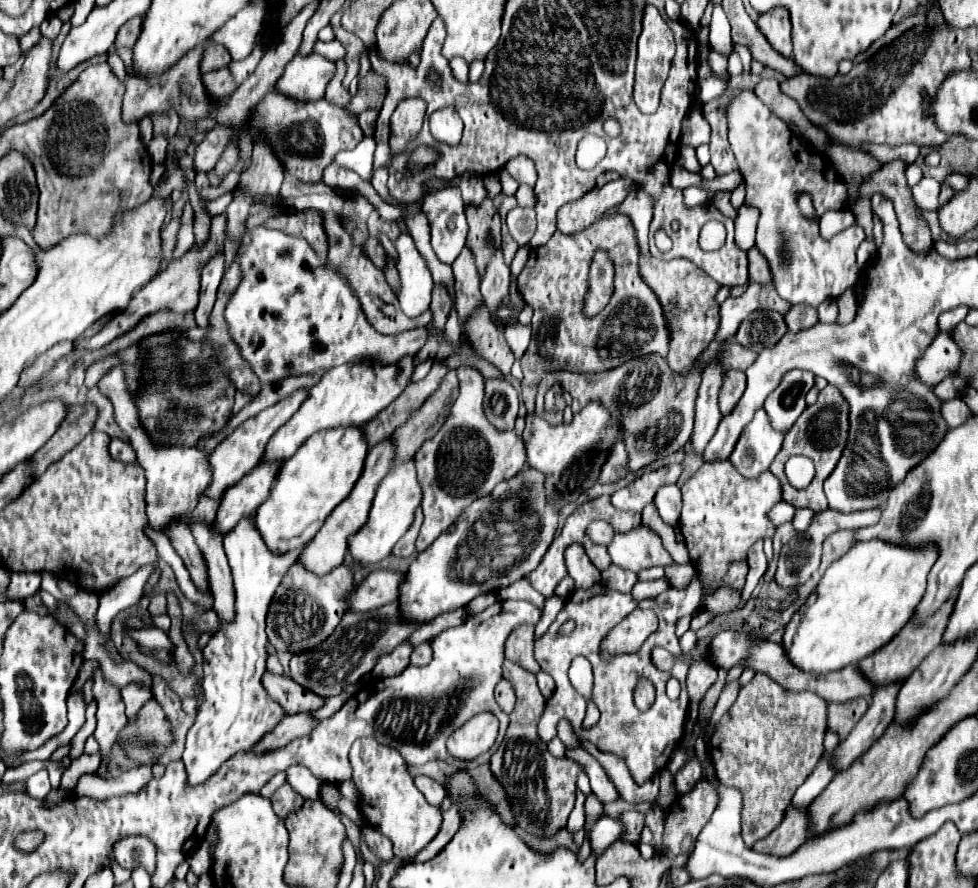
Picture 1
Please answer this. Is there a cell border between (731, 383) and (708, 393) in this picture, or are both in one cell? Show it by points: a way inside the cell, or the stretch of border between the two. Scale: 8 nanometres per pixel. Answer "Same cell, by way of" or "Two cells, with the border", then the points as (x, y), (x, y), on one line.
Two cells, with the border (723, 415), (720, 412), (718, 406), (718, 394), (720, 388), (722, 387), (722, 378), (725, 374), (725, 371)

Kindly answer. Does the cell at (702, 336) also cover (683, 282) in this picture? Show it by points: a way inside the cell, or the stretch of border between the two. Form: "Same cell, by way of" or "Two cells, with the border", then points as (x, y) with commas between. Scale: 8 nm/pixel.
Same cell, by way of (696, 308), (684, 293)

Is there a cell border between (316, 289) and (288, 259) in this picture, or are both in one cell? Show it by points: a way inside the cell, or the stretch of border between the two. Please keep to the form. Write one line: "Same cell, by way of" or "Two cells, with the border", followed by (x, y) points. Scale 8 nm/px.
Same cell, by way of (300, 276)

